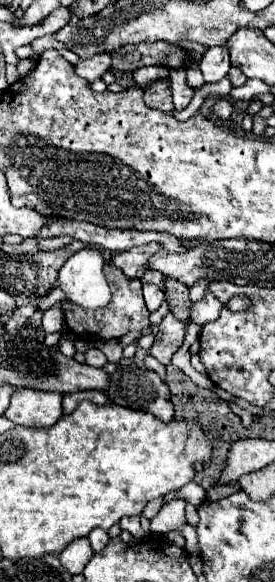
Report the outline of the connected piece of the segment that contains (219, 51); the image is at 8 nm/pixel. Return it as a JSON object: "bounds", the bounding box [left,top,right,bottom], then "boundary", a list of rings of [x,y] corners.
{"bounds":[200,46,230,82],"boundary":[[[214,46],[208,48],[208,52],[204,54],[202,62],[200,62],[200,70],[206,78],[206,82],[218,82],[222,80],[228,70],[230,70],[230,54],[226,46]]]}

